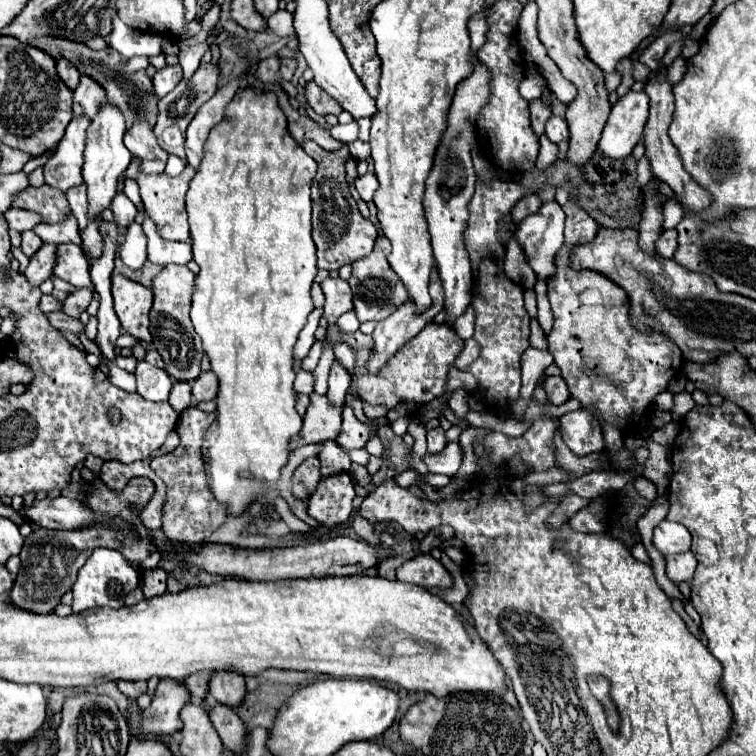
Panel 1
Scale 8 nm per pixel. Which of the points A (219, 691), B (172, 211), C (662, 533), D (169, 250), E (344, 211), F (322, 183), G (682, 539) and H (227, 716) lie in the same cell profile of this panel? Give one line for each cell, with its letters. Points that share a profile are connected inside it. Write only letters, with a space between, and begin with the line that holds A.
A
B
C G
D
E F
H

